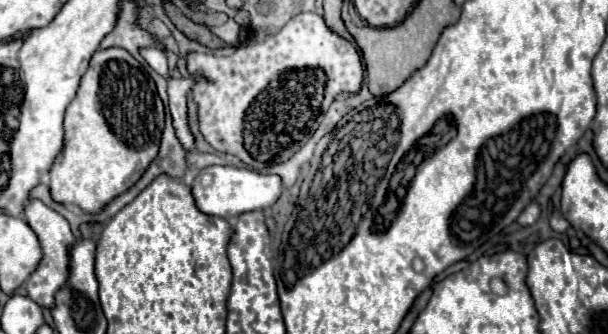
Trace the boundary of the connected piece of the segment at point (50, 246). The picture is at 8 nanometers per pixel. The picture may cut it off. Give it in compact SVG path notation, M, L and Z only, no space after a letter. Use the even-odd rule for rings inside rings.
M30 200L26 204L24 212L26 212L28 226L36 232L36 236L40 240L40 246L42 246L42 252L44 252L36 272L26 282L28 298L34 300L36 304L44 306L44 308L54 308L54 294L60 288L64 288L64 284L68 282L68 276L70 276L70 246L74 246L76 238L70 230L70 224L66 222L66 218L60 216L58 212L54 212L52 208L48 208L44 202Z

